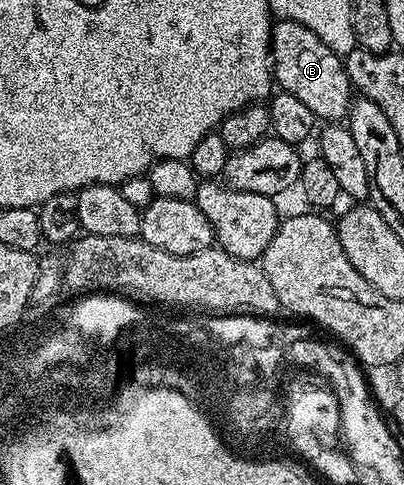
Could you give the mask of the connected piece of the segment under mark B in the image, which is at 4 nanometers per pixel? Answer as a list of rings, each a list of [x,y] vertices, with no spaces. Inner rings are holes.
[[[281,19],[272,25],[272,74],[274,83],[281,91],[294,93],[298,101],[302,101],[310,113],[314,113],[320,121],[344,121],[348,118],[348,106],[354,98],[354,88],[348,75],[344,72],[344,61],[341,56],[324,44],[319,37],[314,37],[310,29],[298,25],[289,19]]]

